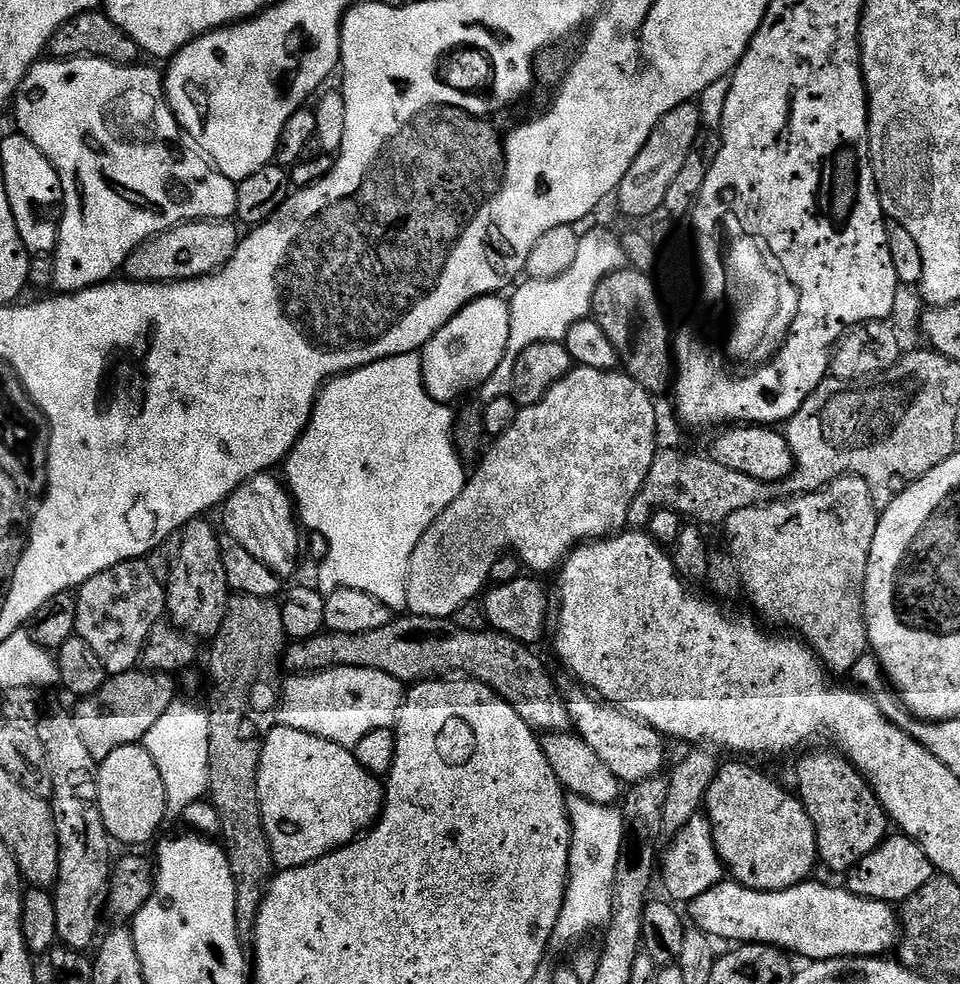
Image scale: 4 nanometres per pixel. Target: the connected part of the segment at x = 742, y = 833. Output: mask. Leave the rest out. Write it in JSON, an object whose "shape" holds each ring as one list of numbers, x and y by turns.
{"shape":[[736,762,728,764,717,771,714,782,704,799,704,808,708,821,712,823,714,846,720,855,727,875,733,881,750,890,759,892,777,892,802,884,813,875,812,867,817,867,816,835,814,822,810,822,810,814,804,809,799,795,787,792,776,780,771,780,764,772,751,768,751,763]]}

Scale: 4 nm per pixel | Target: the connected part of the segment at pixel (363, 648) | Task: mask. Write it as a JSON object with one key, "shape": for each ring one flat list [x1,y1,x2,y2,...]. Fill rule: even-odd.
{"shape":[[397,615,386,626,362,634,338,634,327,630,314,638,293,640,287,645,282,668,288,674,325,672,327,668,382,670,390,678,411,686,421,680,448,678,453,674,477,680,494,690,518,713,533,732,547,734,572,728,565,693,560,692,548,668,529,645,501,632,459,628,451,619]]}

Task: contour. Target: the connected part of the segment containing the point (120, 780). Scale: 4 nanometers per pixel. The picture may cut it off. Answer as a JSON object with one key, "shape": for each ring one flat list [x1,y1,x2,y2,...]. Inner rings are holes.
{"shape":[[141,743,131,744,114,750,110,757,99,763,97,772,99,809,109,837,115,843,128,846,140,846,150,841,169,813,166,788,154,758]]}

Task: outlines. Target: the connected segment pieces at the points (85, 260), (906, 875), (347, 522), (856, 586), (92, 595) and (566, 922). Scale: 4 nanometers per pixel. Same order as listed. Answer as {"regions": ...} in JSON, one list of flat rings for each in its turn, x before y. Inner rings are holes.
{"regions":[[[89,56,77,60,44,58,30,69,22,86,16,91,14,109,16,108,16,124,20,127,17,128,19,135,30,138,30,142,34,142,34,146,38,146,38,150,42,150,42,154,46,154,46,158,60,176,64,191,64,207,60,218,60,240,56,244,54,253,56,261,54,288,57,293,84,292,88,288,93,288,95,284,111,281,123,269,126,258,130,258,132,251,138,246,142,246,142,242,146,242,152,236,157,236,166,230,193,220,232,220,236,215,236,184,212,167,211,163,195,147,190,146,180,128,180,123,174,118,168,101,165,99,164,81,161,73,156,73,152,68,140,67,115,64,109,60,99,60]],[[892,834,880,843,874,854,866,854,866,858,858,862,858,866,847,872,846,887,856,896,896,906,918,894,918,890,922,890,922,886,926,886,926,882,930,882,933,875,932,863,930,858,926,858,922,846,914,843,909,836]],[[420,352,391,356,385,360,374,362,370,366,356,368,353,372,343,372,340,376,331,377,328,383,321,388,320,395,316,398,312,417,306,430,300,436,300,441,292,448,292,453,282,464,285,476,283,479,286,481,286,487,290,493,290,499,299,523,303,527,305,524,310,531,317,532,328,543,328,557,320,564,321,585,319,584,319,587,325,593,333,592,339,588,362,590,366,594,378,598,378,602,382,602,393,614,403,613,408,606,406,582,408,581,410,554,414,554,414,546,418,546,422,534,426,534,426,530,430,530,430,526,436,521,438,514,442,514,442,510,446,510,446,506,450,506,450,502,454,502,454,498,458,498,458,494,462,494,466,479,465,461,456,450,454,412,453,416,451,412,453,409,447,404,440,404,434,398,430,398,424,385,420,357]],[[840,476,817,492,806,492,802,496,789,496,777,503,765,504,759,508,738,510,738,514,730,514,730,518,725,520,722,525,724,536,728,539,726,550,731,554,738,568,743,595,745,597,748,595,749,602,756,607,755,615,769,625,781,624,784,627,781,629,791,630,795,633,812,649,817,660,832,674,835,672,851,673,854,662,858,662,858,658,869,655,870,652,868,627,864,617,864,587,866,586,866,570,870,562,870,546,874,546,874,534,879,521,878,509,870,486,866,486,866,482,857,476]],[[147,559,118,562,118,566,110,566,110,570,102,570,102,574,94,574,85,584,80,585,75,593,78,606,76,619,76,635,82,638,98,654,102,666,109,676,117,676,123,672,133,671,141,663,144,655,144,643,148,641,150,630,159,620,166,616,166,585,154,578]],[[568,796,568,817,572,823,572,845,568,859,568,888,564,891,564,905,558,918,558,926,552,935,551,947,560,952,583,945,591,932,607,929,610,910,614,902,614,874,618,870,618,858,624,845,624,814,619,807,611,804,586,802,586,798]]]}

